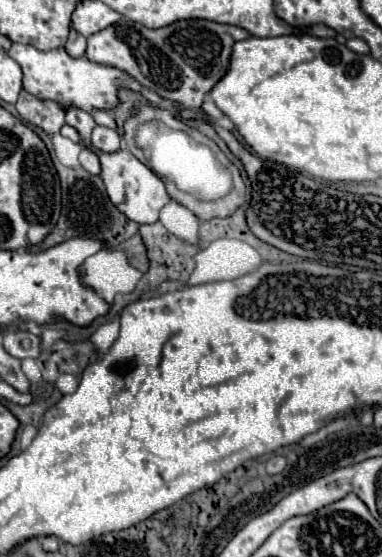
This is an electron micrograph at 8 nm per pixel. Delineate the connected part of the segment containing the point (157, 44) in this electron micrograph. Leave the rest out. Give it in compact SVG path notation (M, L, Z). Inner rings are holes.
M181 20L157 30L101 30L87 38L87 58L97 64L117 66L161 98L179 104L183 120L207 120L201 108L203 98L211 92L211 86L227 74L233 44L249 36L251 34L239 26L209 20Z

